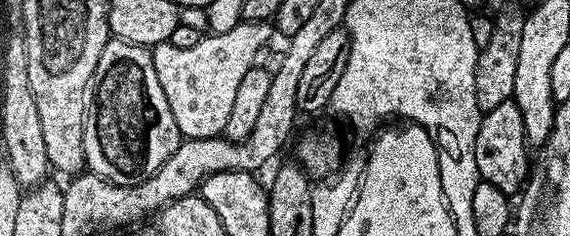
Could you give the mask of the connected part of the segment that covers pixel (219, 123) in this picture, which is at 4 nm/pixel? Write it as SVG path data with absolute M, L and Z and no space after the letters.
M237 21L234 27L218 35L209 34L202 34L201 39L187 49L175 49L169 42L152 48L159 85L163 85L167 105L171 105L175 125L179 125L182 136L187 139L216 139L224 132L235 92L247 69L254 66L255 52L266 46L269 38L274 38L275 31L269 23Z

